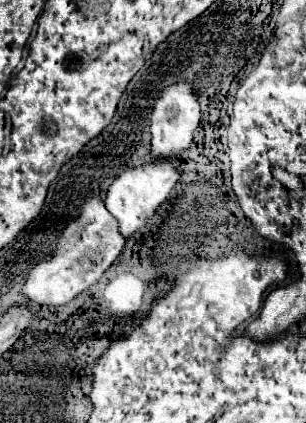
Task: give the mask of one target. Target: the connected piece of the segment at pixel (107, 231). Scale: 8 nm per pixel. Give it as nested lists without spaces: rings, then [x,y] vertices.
[[[89,198],[81,208],[79,218],[69,222],[63,230],[53,254],[29,272],[27,282],[21,288],[23,304],[63,306],[95,284],[111,268],[125,246],[117,226],[117,220],[107,212],[105,204],[99,198]]]

